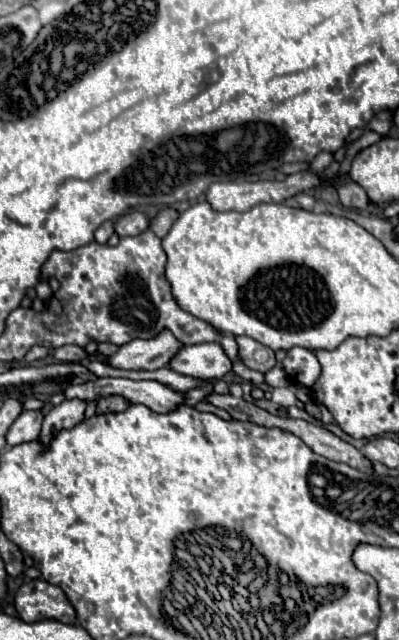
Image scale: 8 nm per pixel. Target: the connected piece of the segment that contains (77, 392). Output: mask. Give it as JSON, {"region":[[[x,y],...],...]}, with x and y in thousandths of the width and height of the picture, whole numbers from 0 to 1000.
{"region":[[[246,591],[236,597],[211,597],[201,603],[170,603],[160,609],[160,619],[170,625],[211,625],[211,628],[241,628],[251,622],[271,622],[271,619],[306,619],[316,622],[326,631],[361,631],[386,644],[416,644],[416,641],[436,641],[436,634],[461,631],[461,616],[446,616],[436,609],[426,609],[421,603],[386,597],[386,594],[326,594],[326,591]]]}

